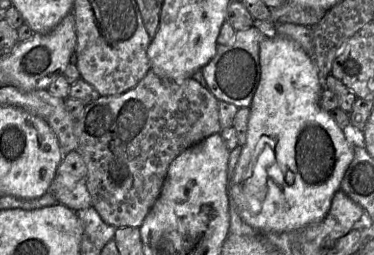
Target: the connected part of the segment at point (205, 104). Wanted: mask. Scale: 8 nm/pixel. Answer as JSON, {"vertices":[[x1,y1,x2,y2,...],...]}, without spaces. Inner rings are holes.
{"vertices":[[151,69,132,89,120,94,100,96,87,104,76,120,74,132,78,151,87,166,86,185,92,207,109,225,139,228,160,195,170,163,185,149,206,137,220,133,218,100,192,77,182,83,164,81]]}

